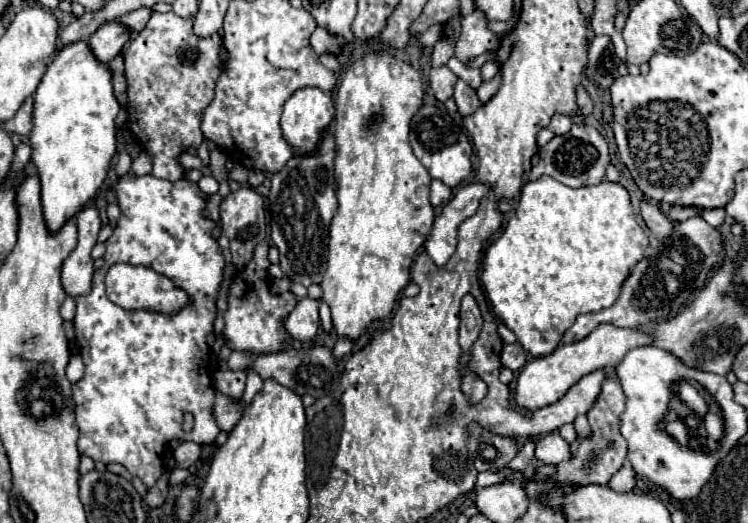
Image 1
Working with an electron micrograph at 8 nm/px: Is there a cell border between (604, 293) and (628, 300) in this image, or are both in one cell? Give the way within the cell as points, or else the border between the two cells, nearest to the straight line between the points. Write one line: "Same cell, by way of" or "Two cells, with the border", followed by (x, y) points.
Two cells, with the border (565, 331), (573, 325), (579, 315), (594, 313), (611, 307), (619, 298), (623, 283), (635, 268), (635, 265), (648, 254)

